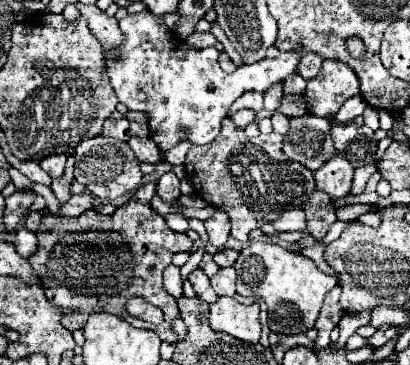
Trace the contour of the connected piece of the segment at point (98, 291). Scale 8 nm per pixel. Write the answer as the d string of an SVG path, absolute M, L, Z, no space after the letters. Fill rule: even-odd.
M130 201L118 207L112 215L86 211L78 217L44 215L36 231L38 249L30 257L36 275L42 281L46 299L58 305L70 319L62 319L68 331L82 329L88 315L106 311L122 317L132 327L150 329L162 341L176 343L176 333L170 329L172 321L180 315L176 299L162 287L162 273L172 263L172 255L178 251L190 251L192 241L184 233L170 231L164 217L150 205ZM130 297L144 297L164 313L162 325L150 325L136 317L130 317L124 303Z

